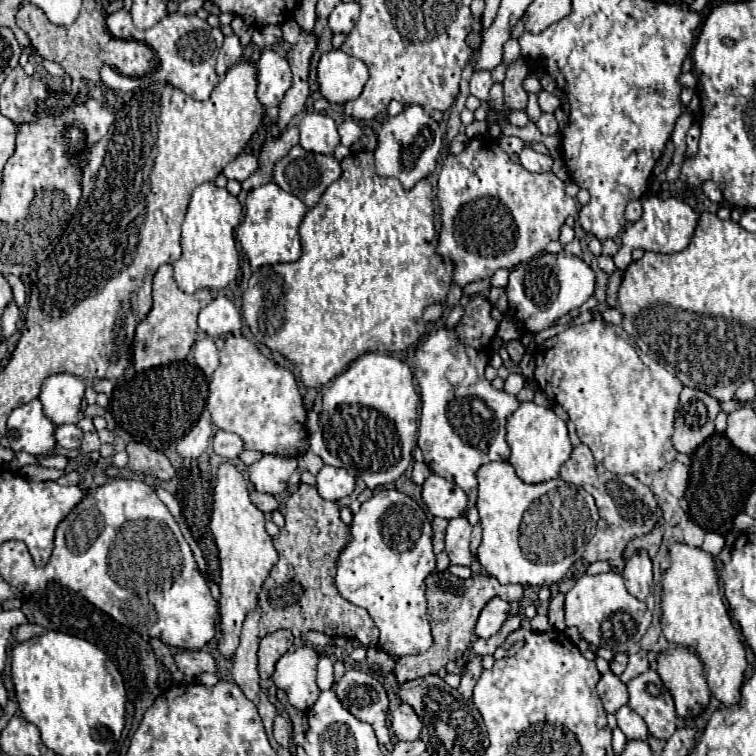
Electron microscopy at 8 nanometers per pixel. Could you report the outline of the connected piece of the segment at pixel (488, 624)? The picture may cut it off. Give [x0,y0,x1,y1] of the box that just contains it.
[476,597,510,639]

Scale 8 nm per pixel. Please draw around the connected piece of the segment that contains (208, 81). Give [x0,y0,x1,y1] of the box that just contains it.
[106,9,224,101]

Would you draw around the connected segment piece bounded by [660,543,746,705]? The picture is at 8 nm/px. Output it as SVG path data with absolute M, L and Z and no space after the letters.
M672 543L670 567L662 571L660 585L662 585L662 631L666 639L670 643L686 645L698 653L706 669L708 687L720 703L724 705L738 703L746 671L746 653L730 621L728 609L722 601L714 557L700 547Z

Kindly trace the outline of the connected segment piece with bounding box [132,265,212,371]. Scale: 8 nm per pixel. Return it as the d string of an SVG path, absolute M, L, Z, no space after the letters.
M162 265L154 277L154 297L152 297L152 311L136 329L136 337L132 343L132 367L136 371L144 371L158 365L170 365L172 361L180 361L188 355L190 347L196 343L198 337L198 323L196 317L202 307L212 301L212 293L208 289L200 289L194 293L184 293L176 287L172 265Z

